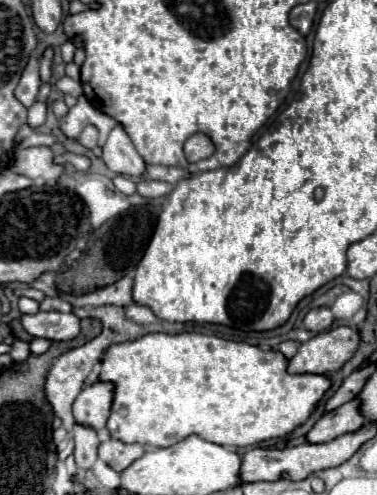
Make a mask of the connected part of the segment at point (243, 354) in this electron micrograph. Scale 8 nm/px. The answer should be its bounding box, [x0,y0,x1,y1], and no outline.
[99,332,331,448]

